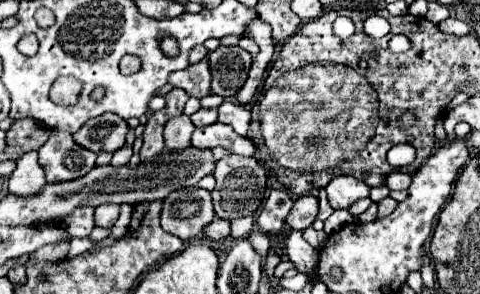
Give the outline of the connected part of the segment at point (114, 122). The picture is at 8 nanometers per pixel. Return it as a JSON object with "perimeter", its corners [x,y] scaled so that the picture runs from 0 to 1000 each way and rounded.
{"perimeter":[[[217,384],[208,398],[179,412],[171,439],[154,452],[154,480],[196,520],[208,514],[238,520],[258,500],[267,446],[271,432],[254,398],[238,384]]]}

